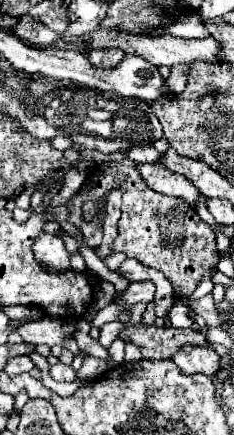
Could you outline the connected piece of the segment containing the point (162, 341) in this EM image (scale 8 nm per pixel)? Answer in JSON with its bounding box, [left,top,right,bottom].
[121,325,213,359]

